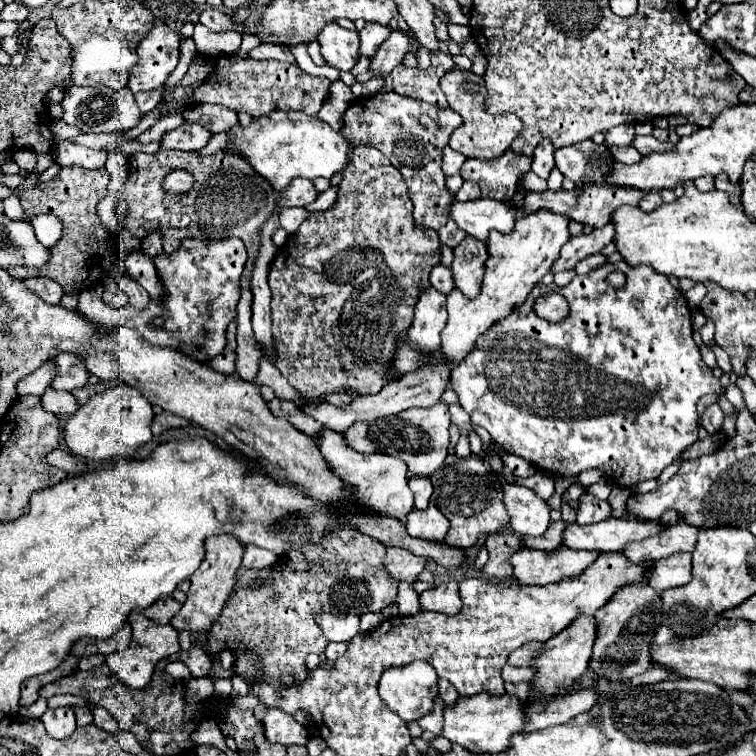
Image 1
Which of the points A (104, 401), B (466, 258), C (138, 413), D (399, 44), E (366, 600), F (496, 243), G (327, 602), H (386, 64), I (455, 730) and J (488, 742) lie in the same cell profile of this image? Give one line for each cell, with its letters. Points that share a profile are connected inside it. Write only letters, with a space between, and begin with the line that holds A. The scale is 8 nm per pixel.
A C
B
D H
E G
F
I J

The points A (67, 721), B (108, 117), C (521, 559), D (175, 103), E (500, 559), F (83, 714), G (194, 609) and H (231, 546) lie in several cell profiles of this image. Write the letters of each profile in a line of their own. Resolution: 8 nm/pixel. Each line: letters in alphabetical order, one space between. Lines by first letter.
A
B
C
D
E
F
G H

